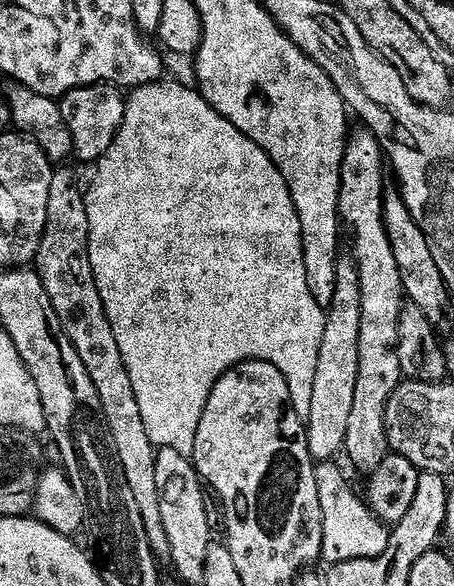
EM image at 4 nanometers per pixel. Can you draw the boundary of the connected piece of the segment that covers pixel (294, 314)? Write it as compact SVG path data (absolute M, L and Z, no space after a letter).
M165 82L148 83L146 87L138 87L128 92L125 100L123 125L119 129L111 149L107 149L105 156L97 160L95 164L97 172L93 175L93 184L90 187L88 184L85 191L85 204L87 205L87 221L89 222L89 256L91 257L91 269L95 273L95 285L99 289L99 297L103 297L103 309L107 313L107 321L111 321L111 333L115 333L119 353L123 353L123 365L127 365L127 373L130 375L131 385L135 389L135 401L139 401L139 413L143 417L144 427L147 428L147 437L151 437L153 446L158 449L167 447L175 449L177 453L192 456L195 449L195 433L199 433L199 421L203 421L203 409L207 409L207 401L211 397L214 385L232 367L238 367L238 365L246 363L249 359L267 361L271 365L275 365L275 369L279 369L279 373L283 373L283 377L287 381L287 389L291 389L291 401L295 413L299 413L301 419L308 421L311 417L311 401L315 390L315 369L319 366L319 349L323 349L323 329L325 328L327 311L326 308L318 305L315 297L311 297L311 285L307 285L307 265L303 265L303 233L299 225L299 213L295 209L295 201L291 201L291 189L287 189L287 181L283 181L283 173L279 173L279 169L273 164L273 159L266 151L259 149L259 145L255 145L255 141L251 141L251 137L247 137L239 129L235 129L235 125L231 125L231 121L227 121L222 117L201 96L200 91L192 86L189 86L190 88L184 87L181 83Z

